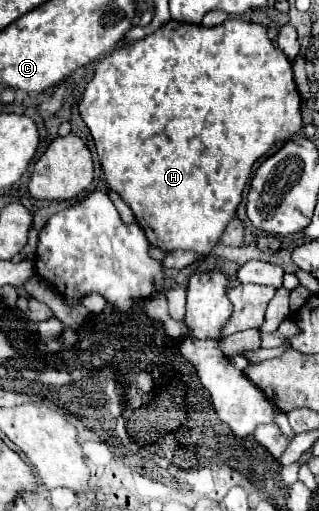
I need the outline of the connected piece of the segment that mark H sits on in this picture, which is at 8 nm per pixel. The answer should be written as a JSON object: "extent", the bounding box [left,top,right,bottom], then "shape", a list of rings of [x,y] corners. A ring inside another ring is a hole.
{"extent":[79,18,303,254],"shape":[[[227,18],[223,24],[213,26],[213,28],[169,20],[157,32],[153,32],[133,44],[127,44],[119,50],[113,50],[109,56],[99,60],[95,76],[87,84],[83,100],[79,104],[79,114],[93,136],[93,142],[95,142],[95,148],[97,148],[109,188],[115,190],[131,206],[137,224],[147,234],[147,240],[153,246],[161,248],[163,252],[193,250],[199,254],[209,254],[211,248],[219,242],[225,226],[229,224],[229,220],[233,218],[233,214],[241,202],[241,192],[247,184],[247,178],[251,174],[255,160],[265,156],[275,144],[291,140],[303,128],[301,96],[299,96],[295,82],[293,82],[291,62],[285,58],[285,54],[281,54],[279,48],[275,48],[271,44],[265,26],[253,24],[253,22],[243,22],[237,18]]]}

